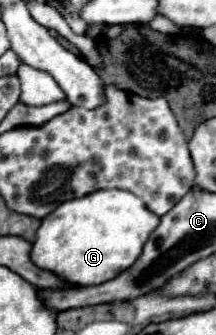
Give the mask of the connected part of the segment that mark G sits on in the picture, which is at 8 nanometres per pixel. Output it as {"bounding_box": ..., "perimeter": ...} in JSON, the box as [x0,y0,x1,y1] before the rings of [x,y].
{"bounding_box":[31,190,161,286],"perimeter":[[[97,190],[81,198],[73,198],[63,202],[59,208],[53,210],[53,214],[47,214],[41,220],[41,226],[37,230],[37,238],[31,246],[31,262],[47,270],[55,276],[59,276],[63,282],[73,286],[95,286],[103,284],[123,270],[127,270],[141,254],[143,244],[147,242],[149,234],[159,226],[161,218],[147,210],[141,198],[127,190]]]}

